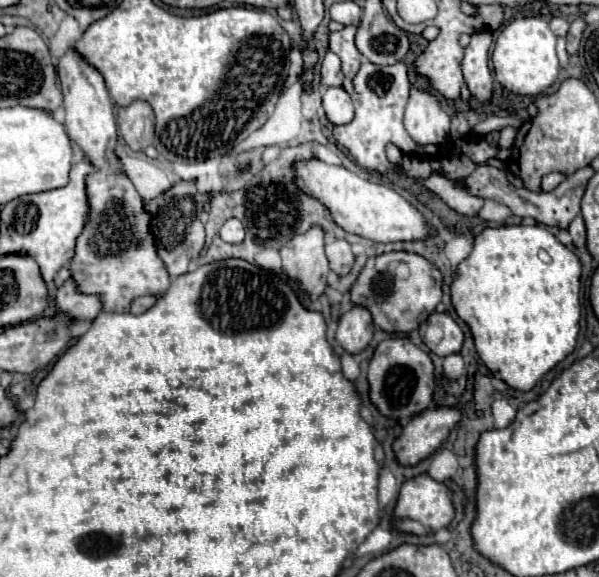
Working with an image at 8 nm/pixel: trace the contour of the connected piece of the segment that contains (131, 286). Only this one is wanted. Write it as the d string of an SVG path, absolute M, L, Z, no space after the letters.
M68 49L64 57L58 59L56 71L64 93L68 135L96 167L96 173L86 181L92 213L84 233L76 241L76 255L70 271L82 293L96 293L102 299L104 311L128 313L136 297L148 293L162 295L170 285L170 277L156 257L156 245L148 233L148 213L144 213L142 199L114 155L114 143L118 139L116 117L102 73L86 63L76 49Z

